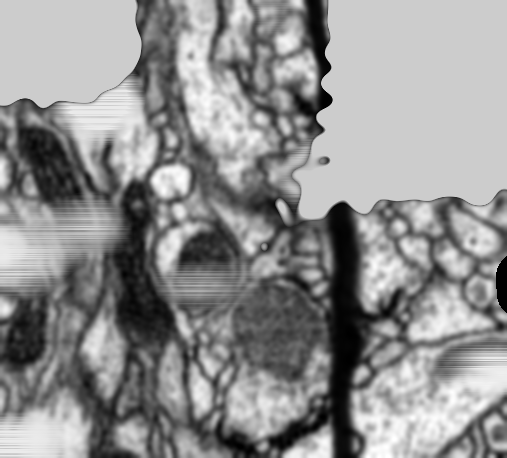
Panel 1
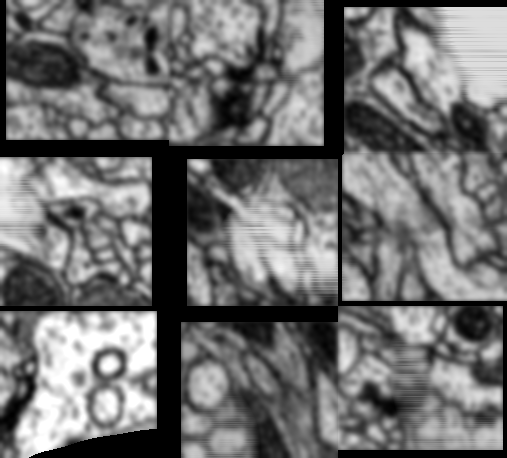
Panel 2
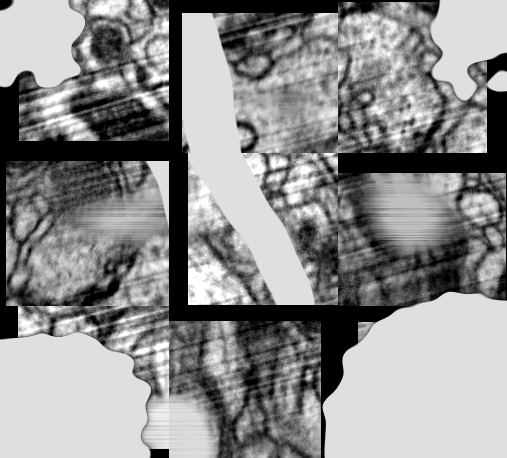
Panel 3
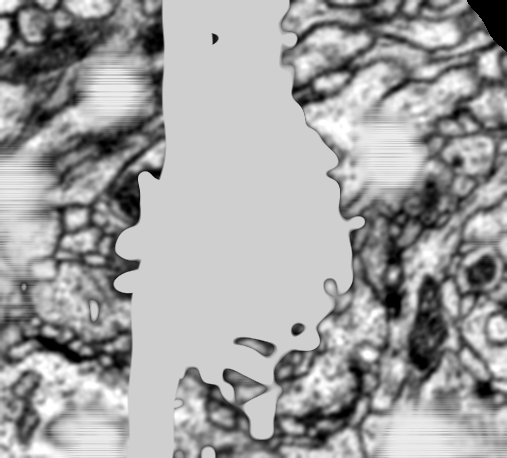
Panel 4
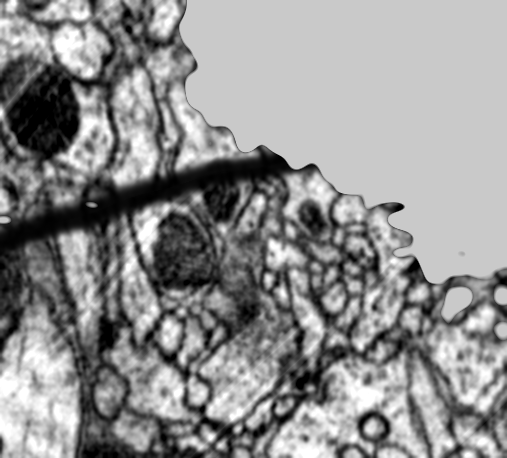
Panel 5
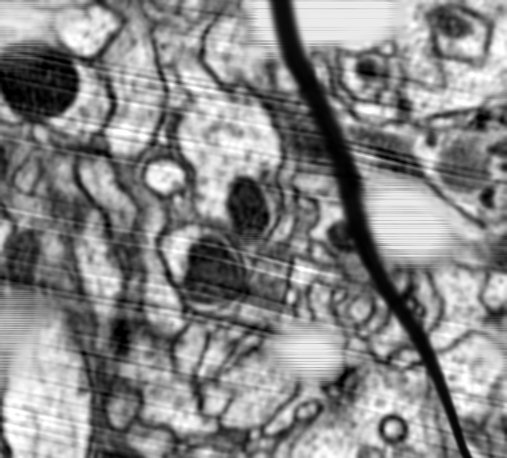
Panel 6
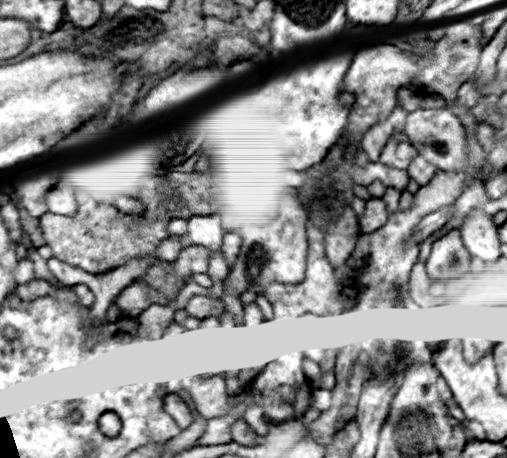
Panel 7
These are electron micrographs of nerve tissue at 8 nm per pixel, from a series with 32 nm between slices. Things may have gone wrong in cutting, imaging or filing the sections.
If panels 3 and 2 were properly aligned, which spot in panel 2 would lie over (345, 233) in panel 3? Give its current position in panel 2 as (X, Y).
(216, 336)

